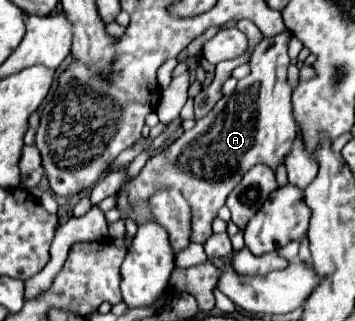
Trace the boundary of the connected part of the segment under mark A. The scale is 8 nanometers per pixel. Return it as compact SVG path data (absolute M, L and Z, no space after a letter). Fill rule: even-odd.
M285 31L277 37L263 39L253 49L249 61L251 73L237 83L237 89L231 95L221 97L191 131L185 131L169 147L153 155L141 173L125 185L131 201L129 217L137 223L153 221L147 205L149 197L161 187L175 187L191 205L193 241L205 243L213 233L211 221L225 205L229 193L243 179L245 171L259 163L277 171L277 167L285 163L297 135L297 127L291 117L291 87L287 83L289 37L291 33Z

